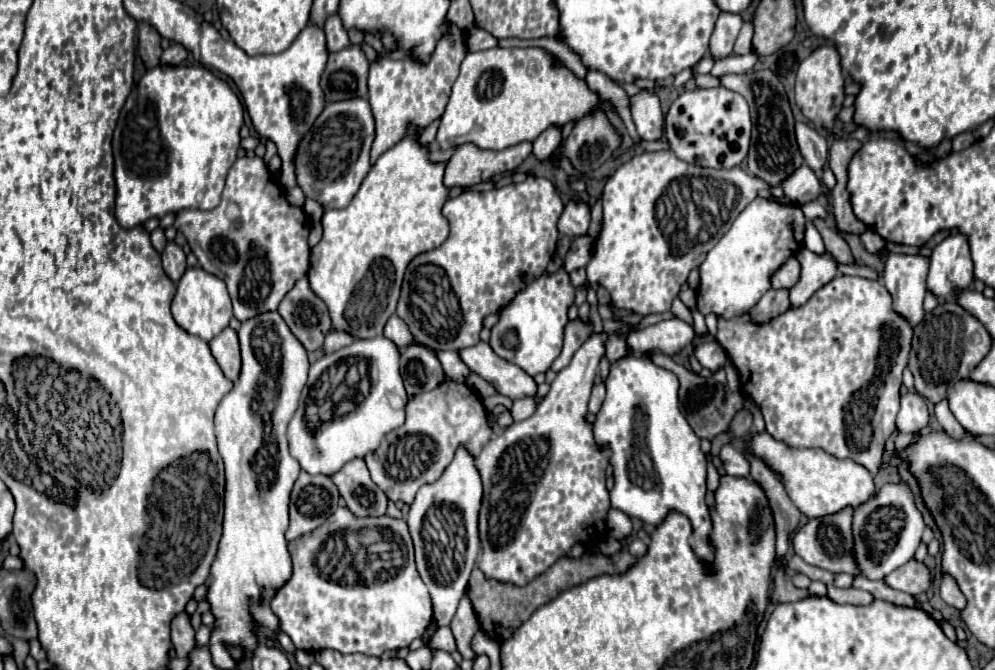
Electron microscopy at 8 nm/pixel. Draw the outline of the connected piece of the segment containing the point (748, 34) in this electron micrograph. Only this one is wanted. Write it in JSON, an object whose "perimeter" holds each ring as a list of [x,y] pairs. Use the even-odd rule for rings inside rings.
{"perimeter":[[[745,22],[741,32],[739,32],[739,38],[735,42],[735,48],[733,48],[733,54],[749,54],[753,52],[753,24],[751,22]]]}

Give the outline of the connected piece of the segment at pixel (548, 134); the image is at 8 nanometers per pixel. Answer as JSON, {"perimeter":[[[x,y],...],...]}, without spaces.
{"perimeter":[[[547,128],[535,142],[533,142],[533,156],[539,162],[549,162],[561,144],[561,130],[559,128]]]}

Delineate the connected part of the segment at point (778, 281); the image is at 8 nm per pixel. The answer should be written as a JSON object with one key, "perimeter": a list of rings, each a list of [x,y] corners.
{"perimeter":[[[791,256],[785,264],[779,266],[777,272],[771,276],[771,288],[791,288],[799,280],[799,262]]]}

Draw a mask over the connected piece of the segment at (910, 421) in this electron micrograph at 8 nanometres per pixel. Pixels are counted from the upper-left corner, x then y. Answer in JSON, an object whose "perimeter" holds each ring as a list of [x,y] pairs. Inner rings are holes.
{"perimeter":[[[905,392],[901,396],[901,410],[897,414],[899,432],[919,432],[927,426],[927,422],[927,400],[917,392]]]}

